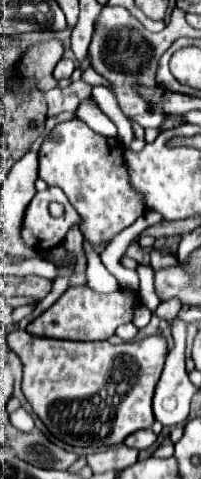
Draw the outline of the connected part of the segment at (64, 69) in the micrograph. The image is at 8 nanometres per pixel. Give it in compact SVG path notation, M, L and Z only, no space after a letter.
M61 58L53 70L53 78L55 80L61 80L61 78L69 78L75 70L75 62L69 60L69 58Z

